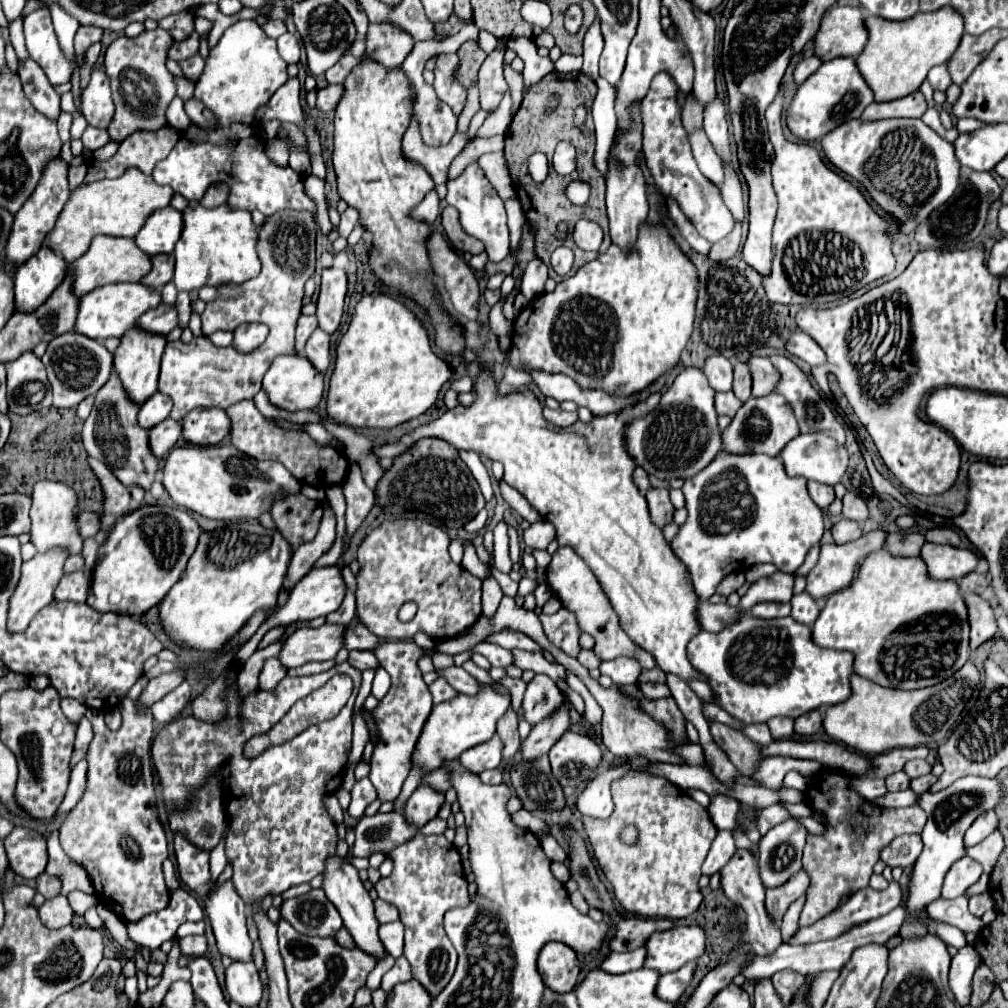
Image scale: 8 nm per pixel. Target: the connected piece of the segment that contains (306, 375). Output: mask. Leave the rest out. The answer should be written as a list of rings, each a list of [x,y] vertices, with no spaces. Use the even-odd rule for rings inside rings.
[[[280,356],[272,362],[270,370],[264,374],[262,388],[268,394],[270,404],[276,408],[282,408],[286,412],[298,412],[298,410],[312,410],[318,406],[324,394],[324,380],[320,372],[302,356]]]

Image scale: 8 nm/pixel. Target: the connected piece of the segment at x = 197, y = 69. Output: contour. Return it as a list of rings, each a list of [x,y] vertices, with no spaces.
[[[194,54],[192,58],[188,58],[188,60],[180,62],[180,66],[182,66],[182,70],[184,70],[186,78],[188,78],[188,80],[192,80],[192,82],[196,82],[196,78],[200,78],[200,74],[202,74],[202,70],[204,70],[202,56],[200,56],[200,54]]]

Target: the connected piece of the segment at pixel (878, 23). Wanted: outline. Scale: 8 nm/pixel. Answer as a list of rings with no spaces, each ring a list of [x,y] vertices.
[[[950,10],[916,14],[908,22],[888,22],[876,16],[866,16],[864,26],[868,30],[868,42],[862,54],[856,56],[856,66],[874,94],[874,102],[888,102],[916,92],[930,68],[950,60],[964,34],[960,14],[952,14]]]

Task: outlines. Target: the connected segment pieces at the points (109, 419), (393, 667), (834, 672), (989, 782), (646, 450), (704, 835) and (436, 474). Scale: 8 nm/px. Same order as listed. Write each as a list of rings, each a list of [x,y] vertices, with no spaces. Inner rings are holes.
[[[112,372],[112,378],[96,392],[94,406],[90,416],[84,420],[82,428],[82,442],[86,452],[108,466],[108,470],[124,484],[132,486],[138,484],[142,488],[150,488],[150,484],[156,478],[158,472],[158,460],[152,458],[152,452],[148,450],[148,434],[144,428],[138,426],[136,414],[138,404],[128,398],[128,392],[124,390],[118,374]]]
[[[384,642],[374,652],[380,658],[382,668],[392,678],[390,692],[378,702],[378,706],[370,712],[372,720],[376,724],[378,742],[370,758],[370,782],[378,790],[378,798],[382,802],[396,800],[402,784],[410,772],[410,756],[418,742],[418,736],[422,732],[422,726],[432,710],[432,694],[422,680],[422,672],[418,670],[418,660],[424,656],[424,650],[420,650],[414,642]]]
[[[740,612],[738,620],[724,630],[712,632],[698,632],[688,644],[688,660],[694,670],[700,672],[702,680],[712,686],[712,694],[716,704],[726,710],[732,718],[740,720],[742,724],[756,724],[766,722],[774,716],[788,716],[798,718],[810,710],[826,708],[848,700],[850,696],[850,674],[852,670],[852,654],[838,652],[838,650],[824,650],[812,642],[810,628],[798,624],[790,616],[762,620],[754,618],[750,612]]]
[[[964,776],[956,780],[952,786],[940,792],[924,792],[918,796],[918,806],[926,812],[928,818],[922,830],[923,850],[914,864],[908,898],[904,906],[910,912],[922,912],[926,906],[940,898],[942,880],[948,868],[966,855],[964,846],[964,832],[972,826],[972,822],[986,810],[996,808],[1004,790],[994,778],[980,778],[980,776]]]
[[[696,366],[684,368],[676,376],[676,380],[666,388],[660,404],[652,412],[648,412],[644,418],[632,420],[624,430],[626,452],[632,456],[636,466],[642,466],[650,476],[656,476],[660,480],[672,480],[672,478],[686,480],[686,478],[698,474],[700,470],[704,470],[722,448],[720,430],[718,430],[718,422],[716,422],[718,414],[714,410],[714,394],[716,392],[708,384],[708,378],[704,376],[702,368],[696,368]]]
[[[626,772],[624,776],[620,776],[610,784],[610,792],[614,800],[614,812],[610,814],[610,818],[598,820],[590,816],[582,816],[582,824],[586,828],[588,842],[592,844],[594,858],[598,860],[600,870],[612,884],[612,894],[618,900],[618,904],[626,912],[648,916],[648,918],[652,916],[686,918],[692,912],[696,912],[704,898],[698,888],[698,878],[702,874],[700,866],[718,832],[708,810],[702,808],[696,800],[692,800],[686,792],[680,794],[680,788],[668,782],[666,778],[656,778],[640,772]],[[630,824],[636,826],[638,830],[638,840],[632,846],[620,840],[620,832]]]
[[[434,438],[416,442],[408,452],[394,460],[392,468],[386,470],[384,478],[378,482],[376,496],[384,510],[394,516],[402,514],[406,518],[428,518],[428,522],[438,526],[444,522],[442,528],[448,530],[464,528],[464,524],[486,506],[478,482],[474,476],[470,476],[468,466],[460,460],[458,450]]]

